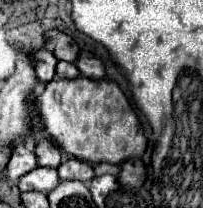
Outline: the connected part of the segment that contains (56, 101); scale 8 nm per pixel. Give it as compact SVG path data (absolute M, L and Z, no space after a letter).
M79 53L75 65L81 71L79 77L55 77L35 99L37 115L45 125L45 131L57 141L57 145L65 153L81 161L89 161L93 165L103 161L119 165L129 157L139 157L147 147L147 139L139 127L139 119L133 113L125 93L113 81L97 81L105 75L103 63L97 57L89 53Z

